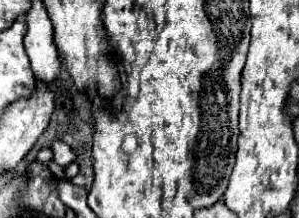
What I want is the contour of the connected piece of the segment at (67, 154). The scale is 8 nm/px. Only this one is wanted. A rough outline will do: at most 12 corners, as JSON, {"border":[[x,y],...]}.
{"border":[[54,141],[50,149],[58,165],[66,167],[76,157],[64,141]]}

